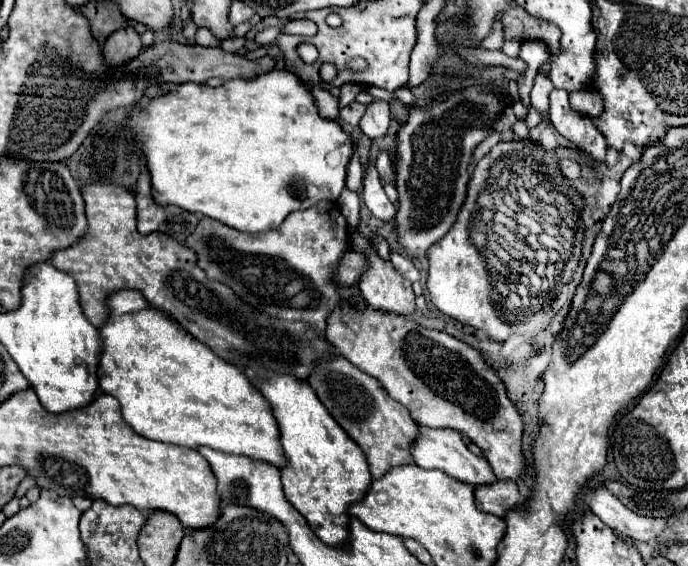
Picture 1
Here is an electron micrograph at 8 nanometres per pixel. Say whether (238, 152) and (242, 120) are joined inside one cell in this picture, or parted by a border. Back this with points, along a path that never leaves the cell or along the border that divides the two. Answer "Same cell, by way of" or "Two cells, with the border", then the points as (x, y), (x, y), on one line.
Same cell, by way of (235, 123)

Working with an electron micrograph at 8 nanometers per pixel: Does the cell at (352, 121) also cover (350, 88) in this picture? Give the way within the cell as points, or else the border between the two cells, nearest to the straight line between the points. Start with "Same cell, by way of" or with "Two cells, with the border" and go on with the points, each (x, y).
Two cells, with the border (341, 107), (347, 106), (349, 103), (352, 103), (356, 100)

